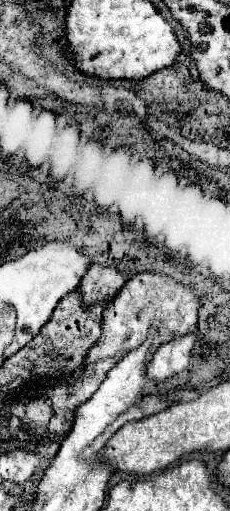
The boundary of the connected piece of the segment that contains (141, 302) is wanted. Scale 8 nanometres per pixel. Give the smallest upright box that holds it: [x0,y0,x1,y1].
[44,272,198,441]

